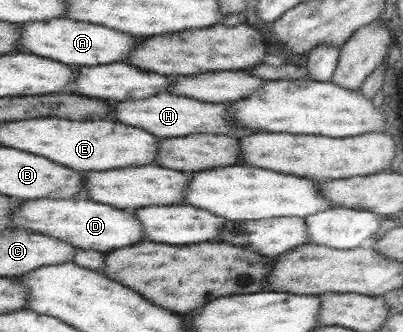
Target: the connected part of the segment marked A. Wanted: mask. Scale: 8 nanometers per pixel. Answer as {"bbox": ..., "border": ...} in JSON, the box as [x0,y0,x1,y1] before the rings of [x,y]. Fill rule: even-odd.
{"bbox":[21,18,139,66],"border":[[[53,18],[40,22],[24,23],[21,25],[21,47],[27,54],[54,59],[65,65],[98,66],[113,62],[127,61],[129,51],[139,39],[133,35],[121,33],[110,27],[94,23],[77,23],[75,19]]]}

